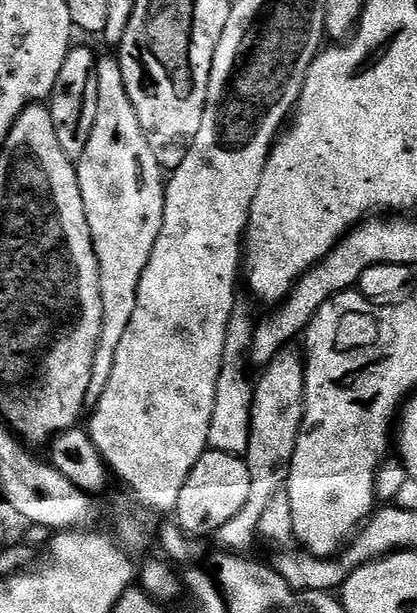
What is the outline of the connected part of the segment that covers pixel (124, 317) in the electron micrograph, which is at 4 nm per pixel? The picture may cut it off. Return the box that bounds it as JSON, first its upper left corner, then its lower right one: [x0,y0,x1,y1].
[76,57,166,408]

